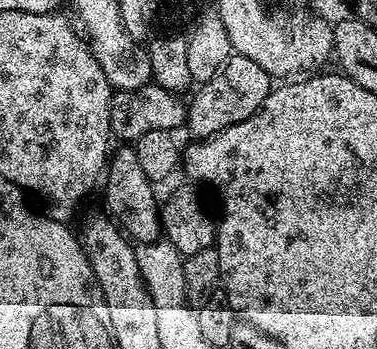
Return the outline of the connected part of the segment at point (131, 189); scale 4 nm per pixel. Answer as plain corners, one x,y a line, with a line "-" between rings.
125,143
117,148
112,150
111,156
108,158
107,172
103,177
103,186
105,185
104,212
111,218
113,224
134,242
156,241
162,228
159,216
159,197
157,201
156,195
153,194
155,185
149,181
146,172
142,170
132,144

